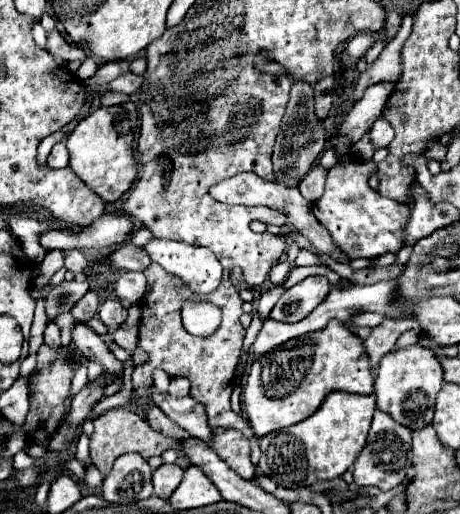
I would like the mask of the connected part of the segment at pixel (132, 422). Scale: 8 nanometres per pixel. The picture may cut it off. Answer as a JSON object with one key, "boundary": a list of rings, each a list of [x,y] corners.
{"boundary":[[[117,407],[117,409],[109,409],[107,413],[99,415],[95,421],[93,421],[95,429],[93,429],[93,435],[91,435],[91,459],[93,459],[93,465],[101,471],[101,475],[107,475],[115,463],[115,459],[123,453],[139,453],[143,459],[149,459],[153,455],[161,455],[163,451],[167,449],[179,449],[179,443],[175,443],[175,439],[171,437],[165,437],[165,435],[159,435],[157,431],[153,431],[149,427],[149,423],[135,411],[127,409],[127,407]]]}

